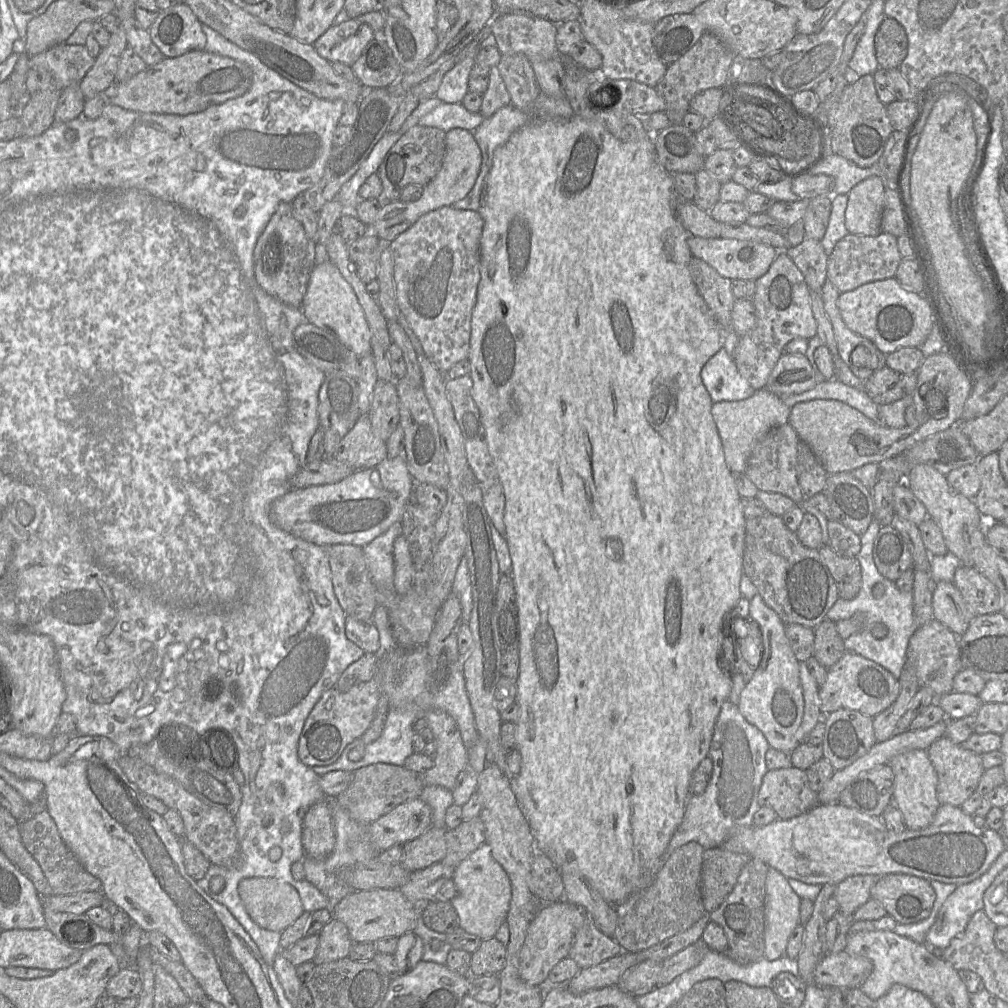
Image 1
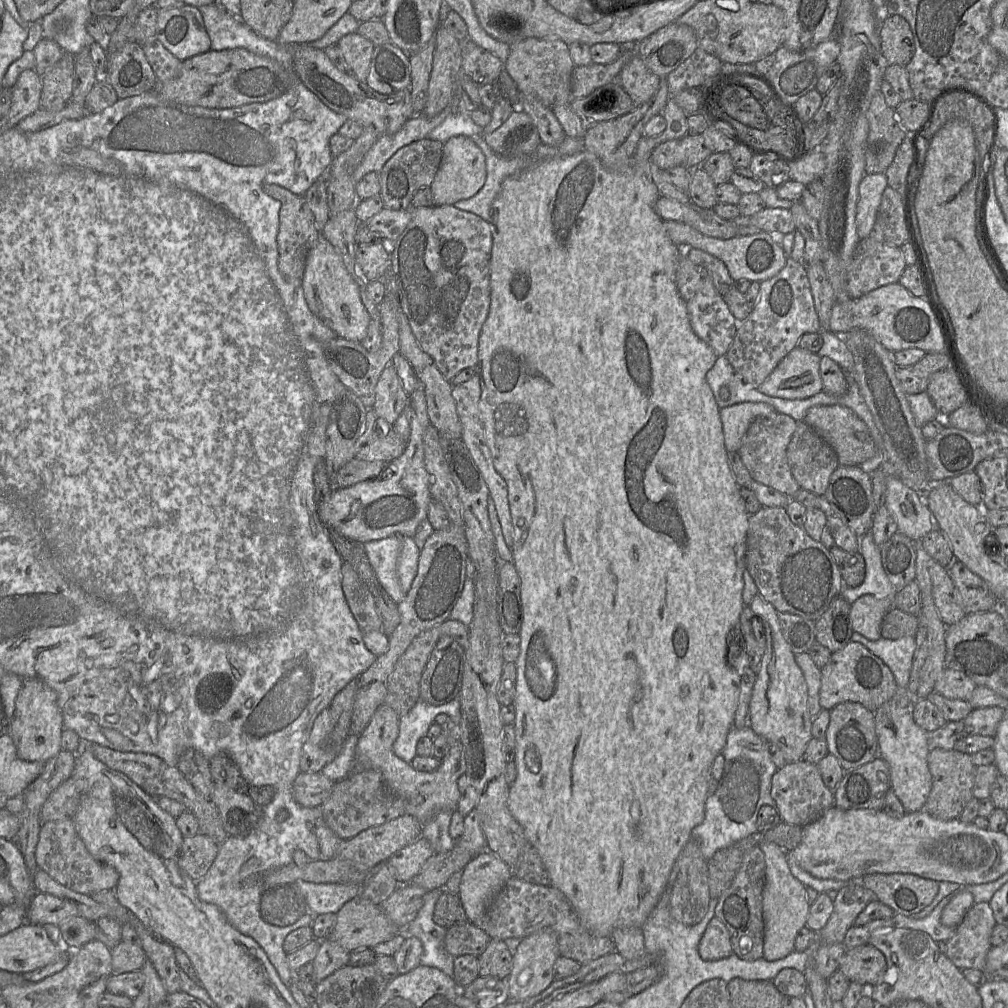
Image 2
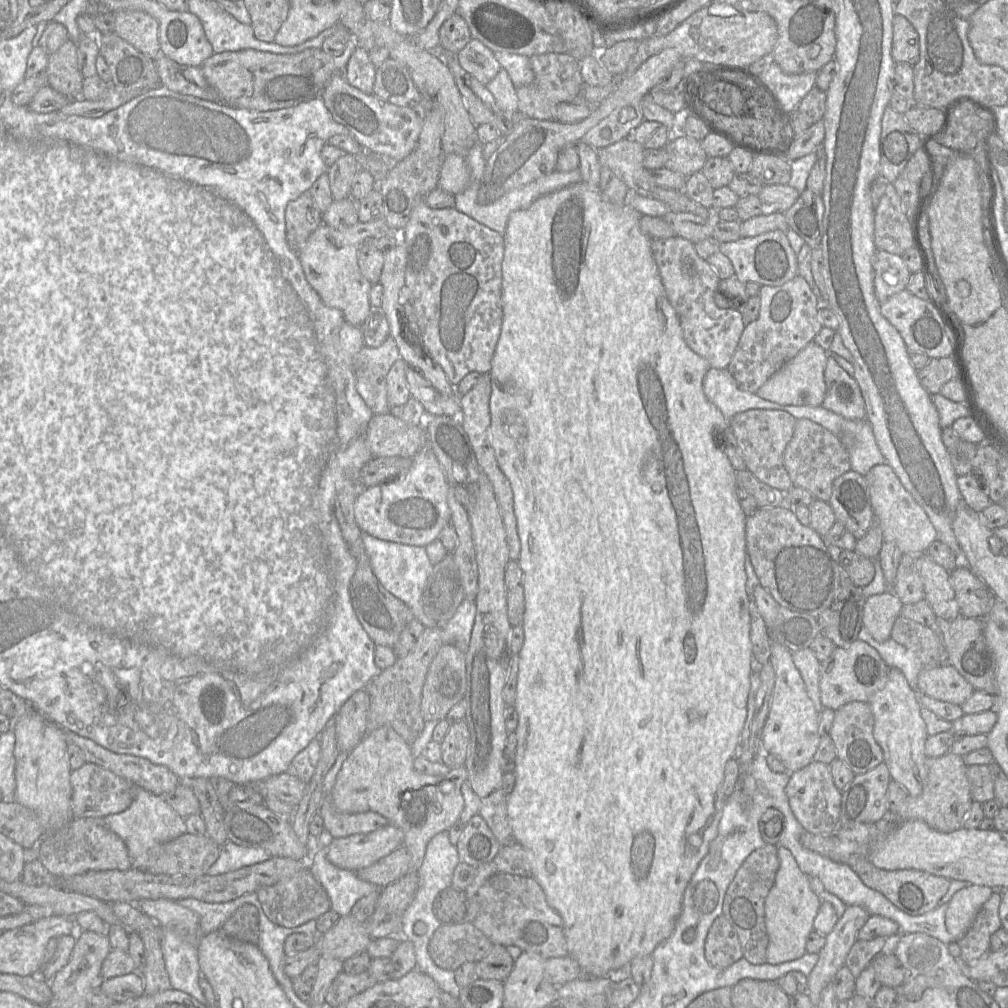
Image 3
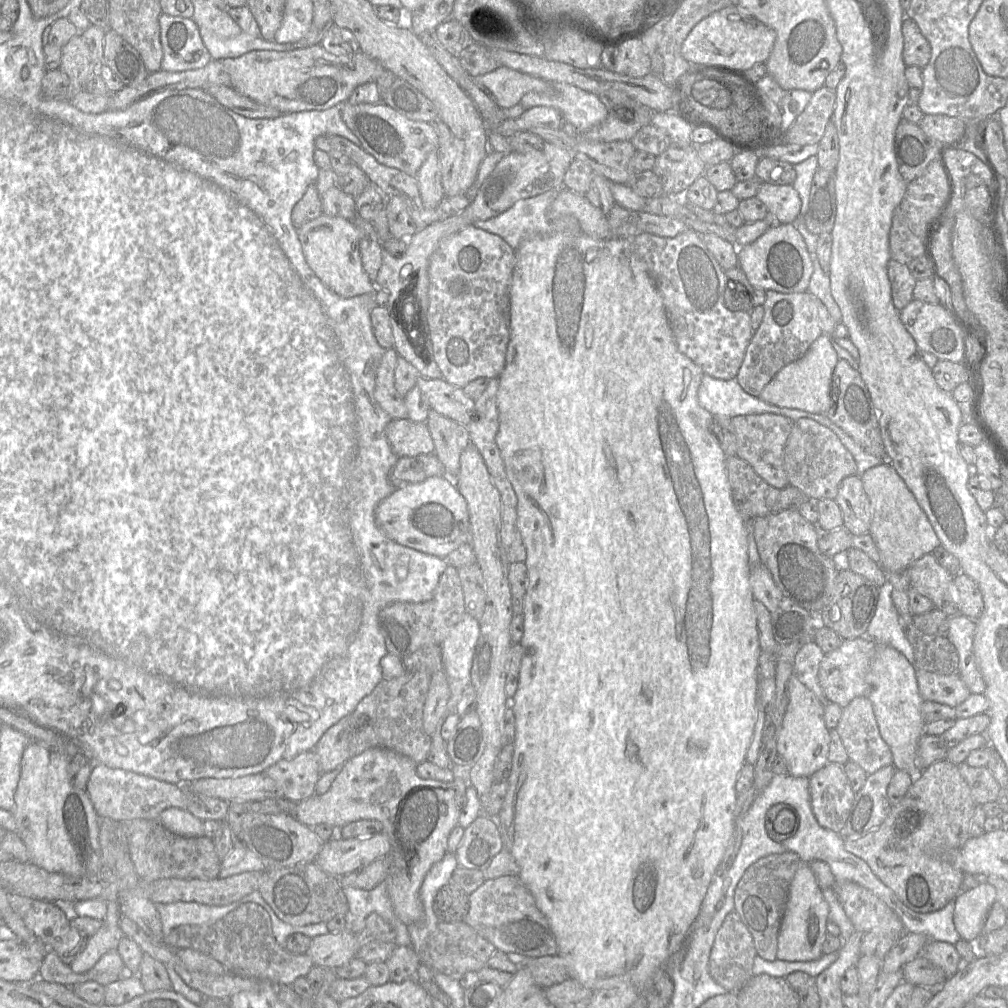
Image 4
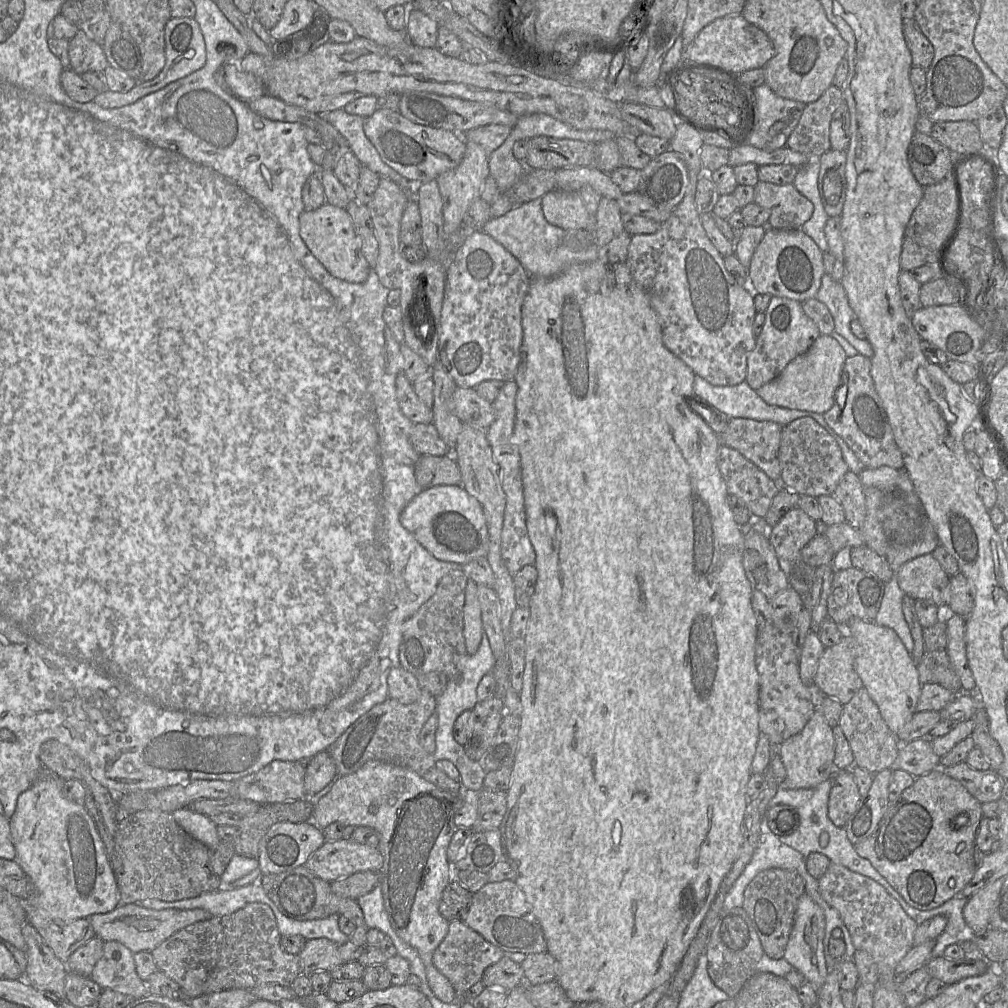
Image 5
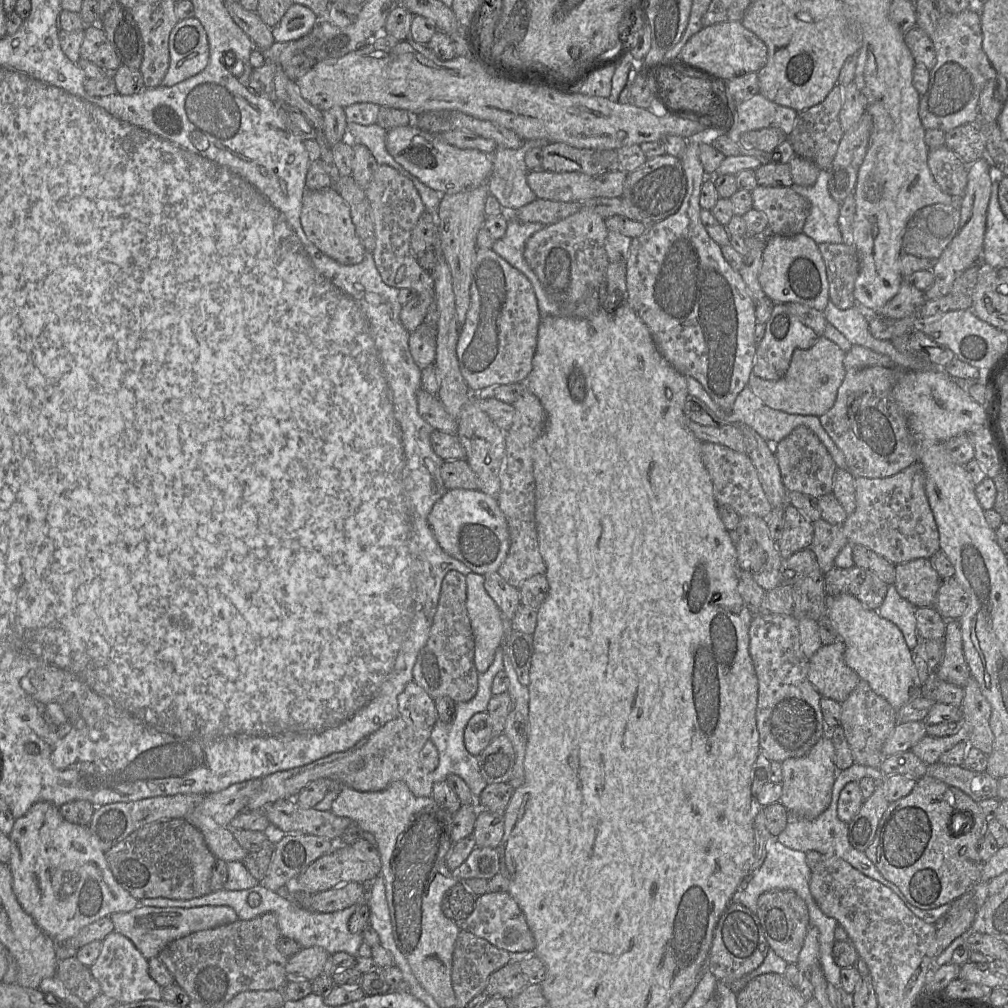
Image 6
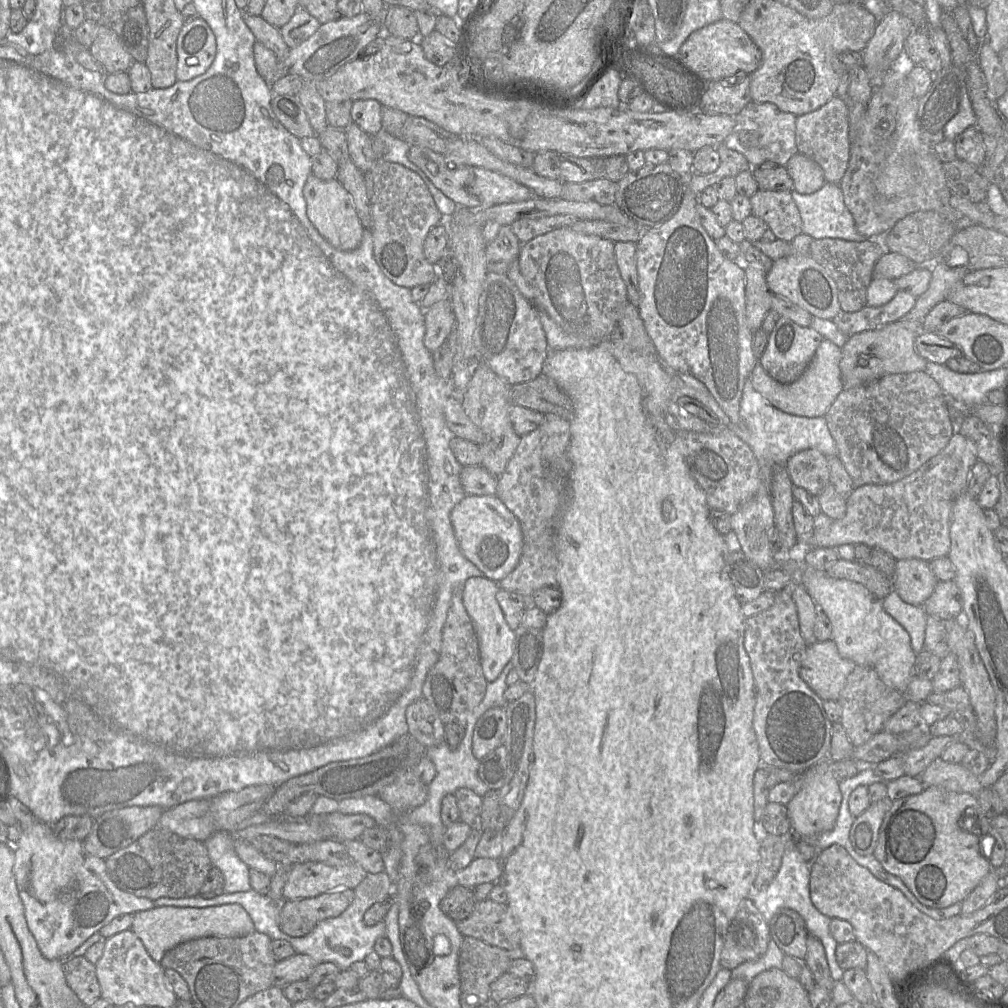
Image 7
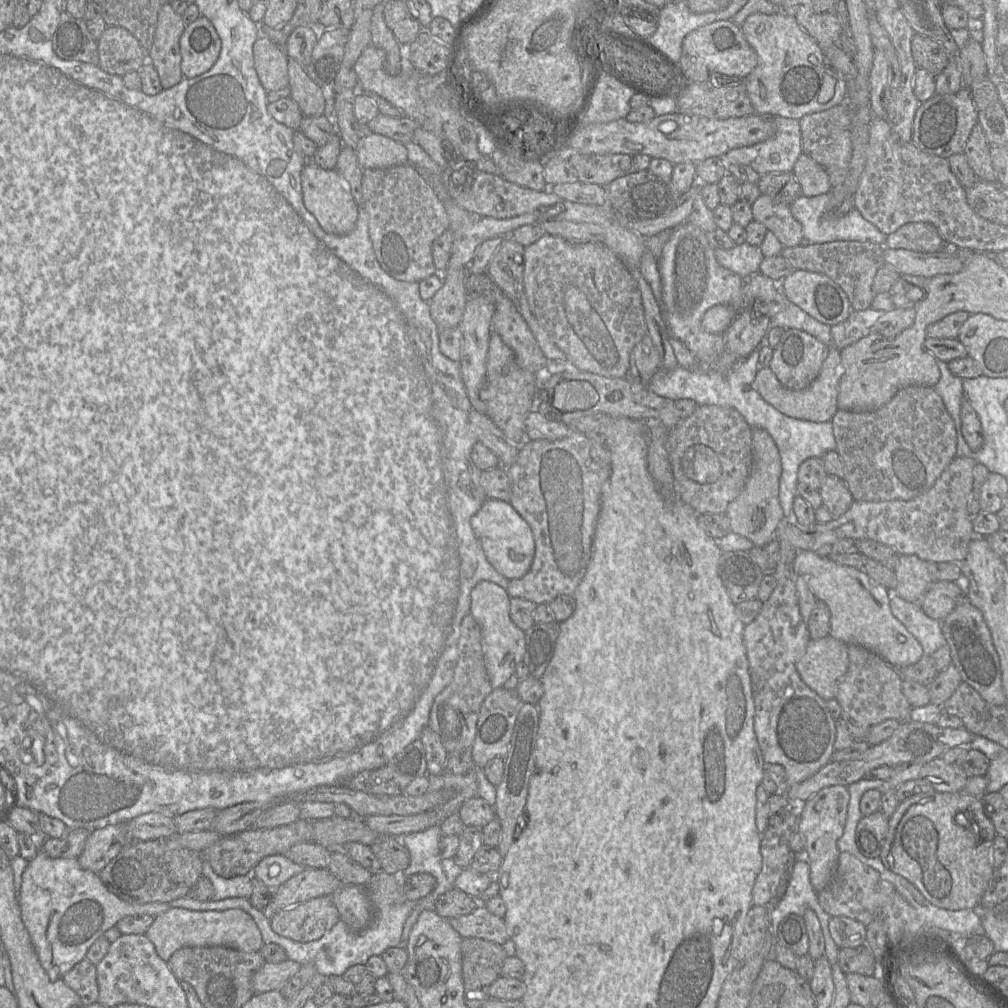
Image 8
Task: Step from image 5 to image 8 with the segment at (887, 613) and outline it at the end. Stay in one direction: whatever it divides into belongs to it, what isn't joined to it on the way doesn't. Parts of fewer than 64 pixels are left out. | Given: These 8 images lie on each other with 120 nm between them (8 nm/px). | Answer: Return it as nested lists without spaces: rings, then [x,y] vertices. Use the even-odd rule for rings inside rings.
[[[891,593],[892,614],[919,641],[924,655],[932,655],[938,648],[947,644],[942,633],[942,621],[928,617],[919,603],[908,602]]]

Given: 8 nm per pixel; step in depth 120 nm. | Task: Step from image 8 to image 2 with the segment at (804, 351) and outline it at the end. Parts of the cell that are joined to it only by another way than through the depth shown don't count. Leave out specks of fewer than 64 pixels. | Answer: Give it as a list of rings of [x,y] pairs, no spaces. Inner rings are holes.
[[[789,257],[785,266],[774,277],[760,282],[758,301],[749,316],[739,323],[733,342],[725,356],[743,381],[756,389],[771,374],[779,362],[796,347],[802,335],[819,333],[820,330],[820,323],[807,278],[806,265]]]

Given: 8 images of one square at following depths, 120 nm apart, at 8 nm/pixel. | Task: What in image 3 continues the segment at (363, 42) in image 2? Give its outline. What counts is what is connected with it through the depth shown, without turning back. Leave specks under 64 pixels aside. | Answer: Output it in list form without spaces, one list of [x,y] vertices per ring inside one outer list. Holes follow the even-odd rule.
[[[361,46],[353,51],[343,74],[350,85],[366,94],[373,94],[376,68],[369,53]]]

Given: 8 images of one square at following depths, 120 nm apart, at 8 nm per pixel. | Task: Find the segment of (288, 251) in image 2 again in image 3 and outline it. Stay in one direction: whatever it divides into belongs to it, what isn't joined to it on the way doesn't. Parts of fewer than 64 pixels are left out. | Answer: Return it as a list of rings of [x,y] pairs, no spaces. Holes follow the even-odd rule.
[[[309,191],[290,201],[285,210],[286,239],[289,247],[300,253],[310,235],[322,224],[321,213]]]

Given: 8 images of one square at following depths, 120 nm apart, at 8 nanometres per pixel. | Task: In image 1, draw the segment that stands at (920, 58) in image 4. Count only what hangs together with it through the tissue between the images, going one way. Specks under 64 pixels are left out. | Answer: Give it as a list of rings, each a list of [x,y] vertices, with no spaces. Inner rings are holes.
[[[889,17],[880,24],[874,45],[877,62],[884,71],[899,68],[908,53],[908,39],[903,26]]]

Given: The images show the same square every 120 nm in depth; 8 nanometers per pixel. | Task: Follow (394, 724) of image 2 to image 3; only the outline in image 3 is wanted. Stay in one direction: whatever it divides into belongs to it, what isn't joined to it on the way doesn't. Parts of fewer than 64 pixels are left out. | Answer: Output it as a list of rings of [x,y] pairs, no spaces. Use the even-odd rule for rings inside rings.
[[[379,727],[368,733],[349,753],[328,793],[335,808],[343,813],[373,811],[384,816],[389,821],[388,825],[400,828],[404,833],[403,846],[411,858],[410,871],[418,871],[421,867],[429,841],[436,834],[449,830],[459,820],[464,808],[461,786],[468,779],[464,765],[450,769],[445,775],[420,774],[414,768],[414,758],[410,746],[392,727]]]

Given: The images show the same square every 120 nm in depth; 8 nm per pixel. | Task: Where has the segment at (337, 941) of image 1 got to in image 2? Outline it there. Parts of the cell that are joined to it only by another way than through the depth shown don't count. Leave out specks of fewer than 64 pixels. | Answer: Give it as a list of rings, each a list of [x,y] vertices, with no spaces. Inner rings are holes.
[[[330,937],[320,941],[320,949],[313,960],[317,984],[349,963],[350,952]]]

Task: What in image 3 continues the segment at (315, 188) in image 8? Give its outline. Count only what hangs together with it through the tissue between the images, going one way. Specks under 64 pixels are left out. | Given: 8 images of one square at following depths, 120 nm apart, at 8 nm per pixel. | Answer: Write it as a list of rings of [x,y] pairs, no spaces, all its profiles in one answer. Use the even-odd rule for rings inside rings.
[[[383,218],[358,222],[353,226],[336,229],[321,224],[308,238],[299,253],[306,280],[329,307],[340,310],[347,322],[361,327],[370,311],[372,284],[361,274],[358,252],[368,238],[394,233]]]

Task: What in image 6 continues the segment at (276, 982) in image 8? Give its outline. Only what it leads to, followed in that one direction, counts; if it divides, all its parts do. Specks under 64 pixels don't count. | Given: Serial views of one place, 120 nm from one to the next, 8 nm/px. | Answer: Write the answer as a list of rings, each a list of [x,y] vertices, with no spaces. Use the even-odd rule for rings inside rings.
[[[322,947],[302,948],[288,958],[286,973],[289,980],[307,979],[312,981],[324,973],[325,965],[331,955]]]

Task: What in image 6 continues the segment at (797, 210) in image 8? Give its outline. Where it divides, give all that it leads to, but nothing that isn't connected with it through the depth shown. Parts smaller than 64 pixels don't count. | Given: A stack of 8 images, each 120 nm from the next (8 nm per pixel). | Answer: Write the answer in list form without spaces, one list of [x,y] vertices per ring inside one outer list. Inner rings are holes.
[[[820,170],[812,186],[800,186],[794,183],[791,188],[810,202],[810,212],[802,233],[817,244],[841,244],[843,239],[838,226],[841,204],[837,203],[829,193],[827,170]]]

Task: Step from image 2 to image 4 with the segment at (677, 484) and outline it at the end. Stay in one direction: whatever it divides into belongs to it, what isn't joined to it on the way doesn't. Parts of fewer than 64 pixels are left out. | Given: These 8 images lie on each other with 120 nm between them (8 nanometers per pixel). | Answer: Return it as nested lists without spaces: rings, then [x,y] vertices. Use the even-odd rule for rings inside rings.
[[[583,232],[536,234],[527,236],[521,241],[515,250],[515,257],[516,262],[510,287],[510,339],[505,367],[498,378],[499,430],[496,435],[496,443],[500,449],[507,478],[517,496],[517,527],[526,548],[524,564],[527,568],[527,589],[524,596],[524,634],[519,643],[524,648],[524,656],[521,663],[518,689],[510,701],[510,707],[513,708],[516,717],[513,765],[508,779],[509,790],[496,821],[504,848],[511,853],[520,868],[519,878],[532,894],[537,908],[549,922],[558,948],[557,955],[565,961],[569,978],[575,979],[594,992],[621,984],[631,984],[642,994],[653,975],[664,967],[670,956],[685,946],[689,928],[700,912],[701,903],[714,874],[723,860],[728,858],[735,848],[738,832],[738,819],[735,816],[738,793],[735,784],[739,771],[746,762],[747,751],[757,721],[758,664],[761,654],[753,605],[755,598],[749,580],[749,527],[733,503],[732,487],[726,471],[726,455],[711,431],[713,415],[701,407],[698,402],[698,388],[704,373],[698,365],[678,350],[666,317],[662,297],[649,275],[645,263],[636,253],[633,239],[608,238],[597,240]]]

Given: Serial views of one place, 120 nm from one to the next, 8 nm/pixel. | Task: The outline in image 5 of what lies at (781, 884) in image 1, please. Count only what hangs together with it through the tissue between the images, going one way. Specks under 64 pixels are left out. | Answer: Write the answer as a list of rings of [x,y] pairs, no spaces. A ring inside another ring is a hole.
[[[803,893],[797,903],[797,907],[795,910],[795,914],[794,914],[794,923],[793,923],[793,927],[789,936],[789,940],[787,942],[787,946],[785,949],[785,953],[784,953],[784,959],[786,961],[788,961],[794,969],[796,969],[798,972],[800,972],[804,978],[806,979],[806,981],[810,982],[816,989],[817,989],[817,997],[818,997],[818,989],[824,984],[826,977],[828,975],[828,968],[826,965],[826,960],[825,960],[825,954],[824,954],[824,944],[823,944],[823,939],[824,939],[824,935],[825,935],[825,917],[824,917],[824,913],[822,911],[822,909],[806,894]]]

